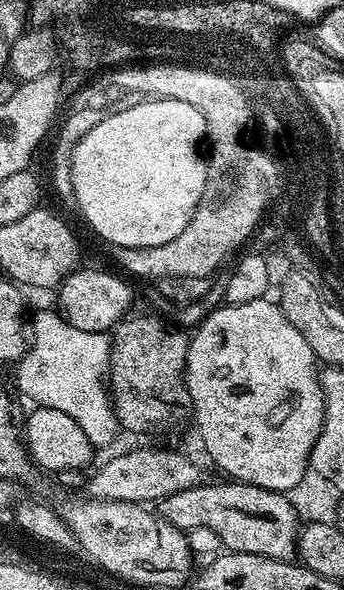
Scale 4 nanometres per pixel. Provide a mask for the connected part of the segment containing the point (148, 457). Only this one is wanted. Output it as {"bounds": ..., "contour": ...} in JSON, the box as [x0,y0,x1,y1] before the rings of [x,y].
{"bounds":[87,449,202,503],"contour":[[[133,449],[111,458],[94,477],[92,474],[87,481],[87,493],[99,501],[159,503],[167,495],[175,495],[175,491],[195,487],[202,481],[200,467],[181,453],[171,449]]]}

